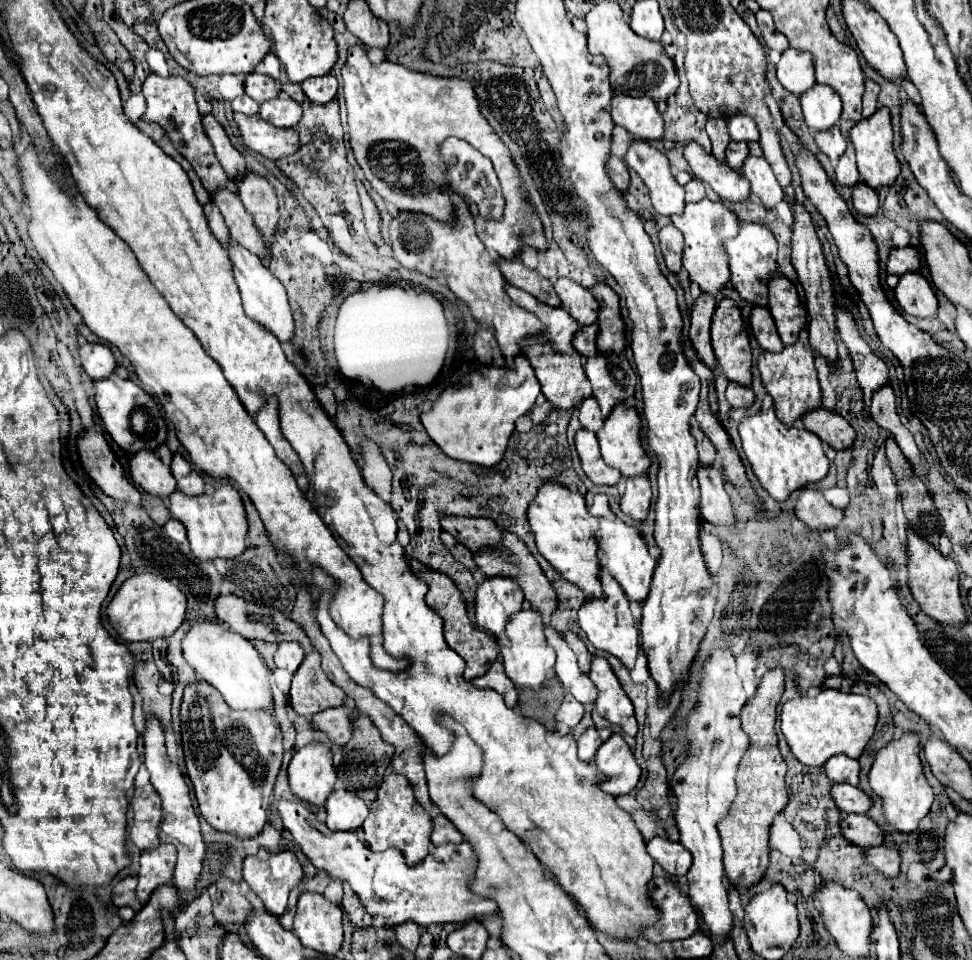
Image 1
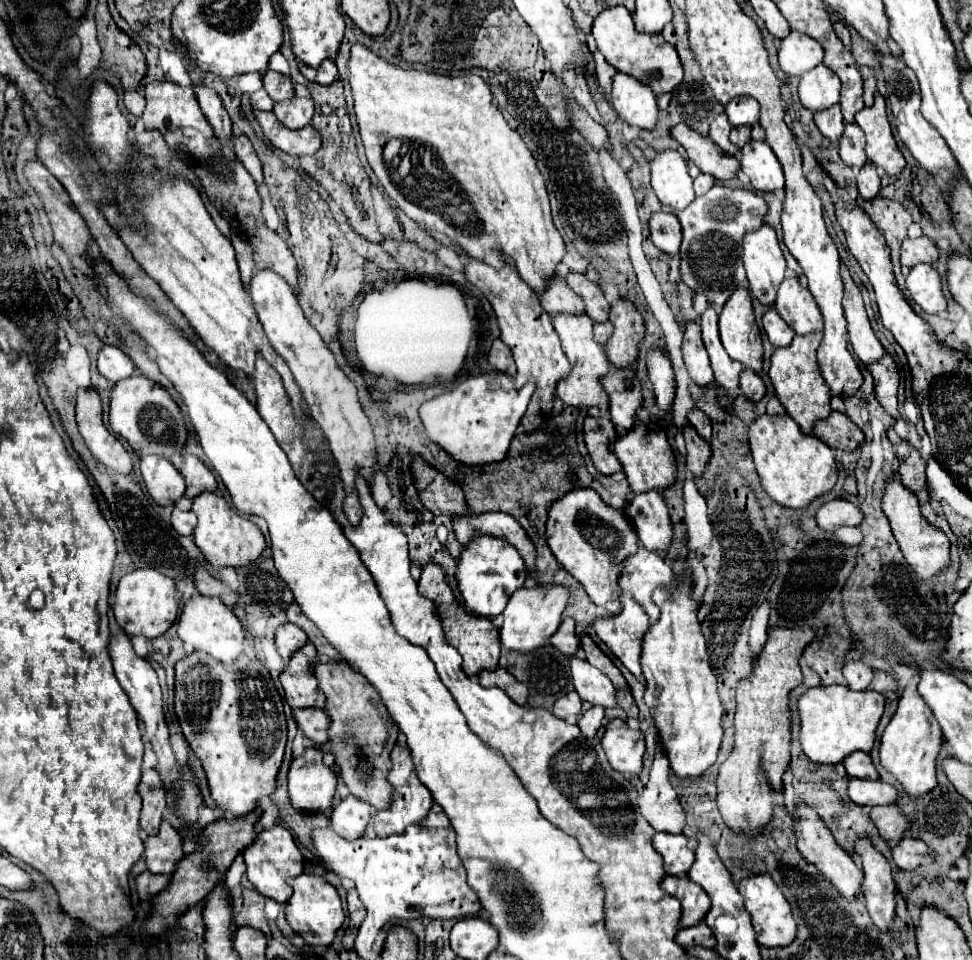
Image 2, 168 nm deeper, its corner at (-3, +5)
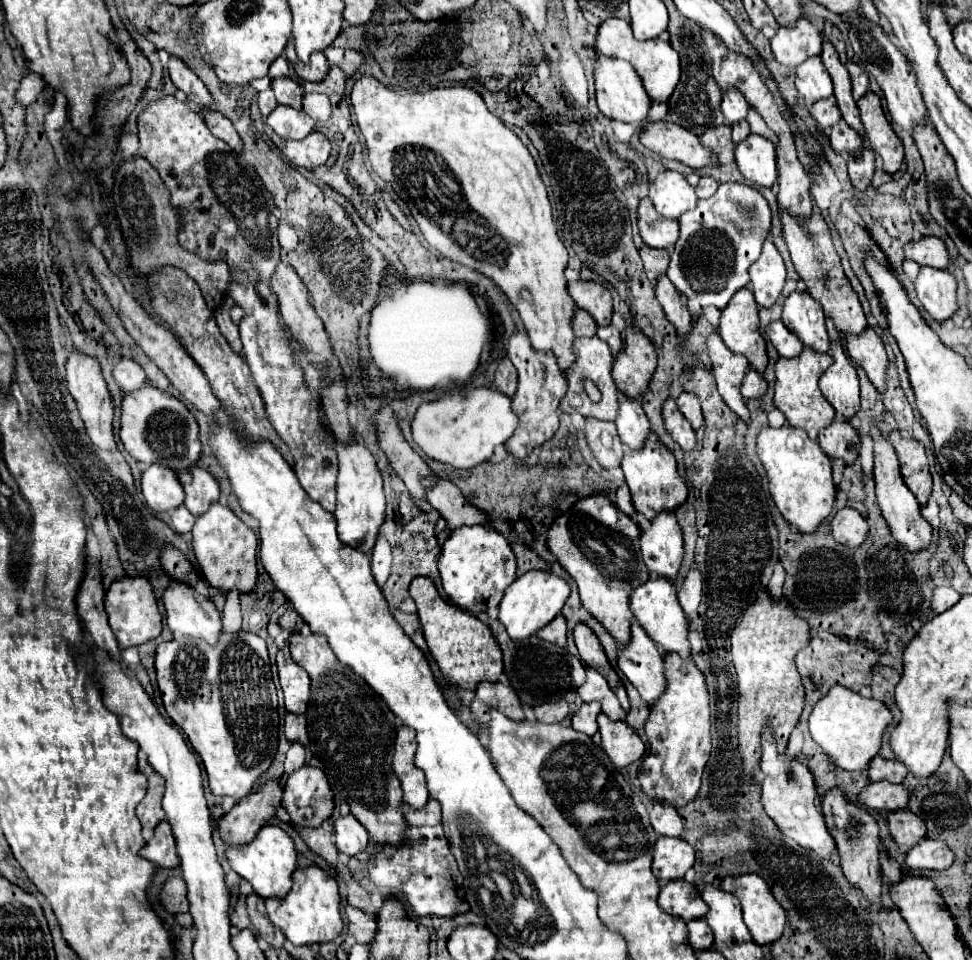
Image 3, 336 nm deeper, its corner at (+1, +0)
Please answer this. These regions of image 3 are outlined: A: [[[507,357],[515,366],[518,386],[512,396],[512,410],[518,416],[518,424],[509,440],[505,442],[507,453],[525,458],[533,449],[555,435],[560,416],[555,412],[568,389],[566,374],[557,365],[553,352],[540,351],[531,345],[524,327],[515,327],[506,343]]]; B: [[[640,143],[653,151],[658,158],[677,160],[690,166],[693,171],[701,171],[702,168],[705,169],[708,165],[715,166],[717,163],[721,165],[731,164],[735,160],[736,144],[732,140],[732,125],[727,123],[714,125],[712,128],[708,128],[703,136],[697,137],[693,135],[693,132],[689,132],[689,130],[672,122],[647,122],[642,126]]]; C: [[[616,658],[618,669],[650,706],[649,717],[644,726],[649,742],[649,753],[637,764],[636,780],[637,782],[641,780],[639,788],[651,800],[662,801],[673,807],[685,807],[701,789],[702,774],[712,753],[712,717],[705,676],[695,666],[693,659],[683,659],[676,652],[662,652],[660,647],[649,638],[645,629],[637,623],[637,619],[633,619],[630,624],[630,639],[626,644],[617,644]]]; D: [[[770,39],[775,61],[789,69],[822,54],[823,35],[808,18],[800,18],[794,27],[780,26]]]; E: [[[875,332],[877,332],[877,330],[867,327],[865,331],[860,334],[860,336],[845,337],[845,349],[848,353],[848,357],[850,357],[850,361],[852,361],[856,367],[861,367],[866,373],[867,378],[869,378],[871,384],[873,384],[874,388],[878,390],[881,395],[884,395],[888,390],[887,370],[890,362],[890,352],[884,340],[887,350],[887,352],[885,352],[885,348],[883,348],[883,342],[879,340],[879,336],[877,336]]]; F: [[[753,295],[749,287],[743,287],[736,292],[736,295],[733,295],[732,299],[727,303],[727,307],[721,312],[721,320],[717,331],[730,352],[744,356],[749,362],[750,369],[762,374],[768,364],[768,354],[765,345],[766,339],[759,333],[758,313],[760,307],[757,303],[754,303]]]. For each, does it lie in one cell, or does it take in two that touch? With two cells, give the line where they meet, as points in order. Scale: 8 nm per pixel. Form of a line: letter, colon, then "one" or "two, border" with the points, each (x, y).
A: one
B: two, border (700, 137), (699, 140), (714, 155), (717, 162)
C: two, border (663, 652), (661, 658), (665, 682), (664, 689), (650, 706)
D: one
E: one
F: one

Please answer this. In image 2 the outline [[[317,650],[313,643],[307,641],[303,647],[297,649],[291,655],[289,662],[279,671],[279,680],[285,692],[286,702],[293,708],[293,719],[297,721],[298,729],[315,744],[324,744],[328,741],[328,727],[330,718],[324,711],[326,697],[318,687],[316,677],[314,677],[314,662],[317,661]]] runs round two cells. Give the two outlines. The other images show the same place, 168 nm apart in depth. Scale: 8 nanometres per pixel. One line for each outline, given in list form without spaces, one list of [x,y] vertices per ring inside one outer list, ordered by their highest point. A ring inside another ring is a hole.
[[[307,641],[291,655],[289,662],[279,671],[279,680],[285,692],[286,702],[292,708],[318,707],[324,709],[326,697],[314,677],[317,650]]]
[[[318,707],[293,708],[293,719],[297,721],[298,729],[315,744],[328,741],[328,727],[330,718],[324,709]]]

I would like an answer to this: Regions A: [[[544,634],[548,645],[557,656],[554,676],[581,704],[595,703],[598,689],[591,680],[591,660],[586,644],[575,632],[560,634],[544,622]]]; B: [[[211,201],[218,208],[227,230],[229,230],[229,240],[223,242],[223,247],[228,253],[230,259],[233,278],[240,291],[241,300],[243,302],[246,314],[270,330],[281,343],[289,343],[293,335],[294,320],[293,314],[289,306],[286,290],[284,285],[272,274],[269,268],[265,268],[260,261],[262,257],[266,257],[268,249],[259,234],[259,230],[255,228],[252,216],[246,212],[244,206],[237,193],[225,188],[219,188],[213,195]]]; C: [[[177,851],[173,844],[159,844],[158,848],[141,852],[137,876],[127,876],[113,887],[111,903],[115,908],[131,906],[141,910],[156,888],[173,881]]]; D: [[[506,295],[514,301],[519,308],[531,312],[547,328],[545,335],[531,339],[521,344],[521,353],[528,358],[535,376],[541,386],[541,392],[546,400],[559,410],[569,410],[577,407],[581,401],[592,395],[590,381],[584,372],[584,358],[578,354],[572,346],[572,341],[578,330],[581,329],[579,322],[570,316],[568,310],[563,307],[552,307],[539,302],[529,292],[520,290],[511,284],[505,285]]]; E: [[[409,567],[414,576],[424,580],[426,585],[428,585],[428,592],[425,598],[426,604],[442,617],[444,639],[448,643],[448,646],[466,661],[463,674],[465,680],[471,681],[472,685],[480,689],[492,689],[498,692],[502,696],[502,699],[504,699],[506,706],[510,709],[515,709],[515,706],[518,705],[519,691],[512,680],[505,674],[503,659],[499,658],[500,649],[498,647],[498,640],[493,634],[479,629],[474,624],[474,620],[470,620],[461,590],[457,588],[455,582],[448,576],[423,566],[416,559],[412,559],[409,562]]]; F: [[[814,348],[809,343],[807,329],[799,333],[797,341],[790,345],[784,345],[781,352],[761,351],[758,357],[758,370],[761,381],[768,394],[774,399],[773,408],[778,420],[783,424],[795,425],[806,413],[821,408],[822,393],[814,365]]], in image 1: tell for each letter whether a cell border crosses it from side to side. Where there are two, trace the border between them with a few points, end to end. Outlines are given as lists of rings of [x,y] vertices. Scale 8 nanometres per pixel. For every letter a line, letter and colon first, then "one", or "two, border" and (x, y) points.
A: two, border (563, 634), (567, 645), (577, 658), (578, 667), (589, 676)
B: two, border (229, 237), (234, 237), (260, 259)
C: two, border (136, 876), (135, 898), (142, 905)
D: one
E: two, border (499, 658), (483, 674), (470, 680)
F: one

